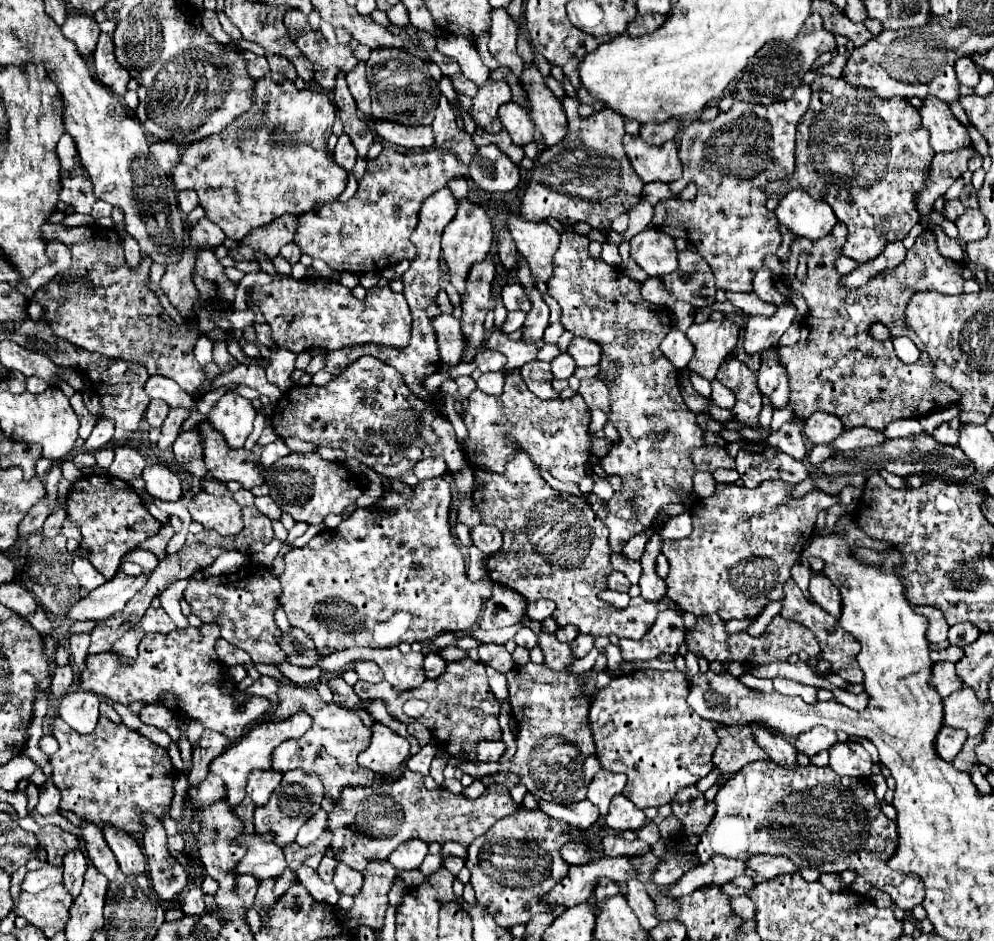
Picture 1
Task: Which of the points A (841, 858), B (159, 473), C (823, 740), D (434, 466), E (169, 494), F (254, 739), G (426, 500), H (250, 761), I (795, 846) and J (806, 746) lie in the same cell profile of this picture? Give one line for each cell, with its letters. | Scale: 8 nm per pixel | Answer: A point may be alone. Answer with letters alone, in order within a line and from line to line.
A I
B E
C J
D
F H
G

